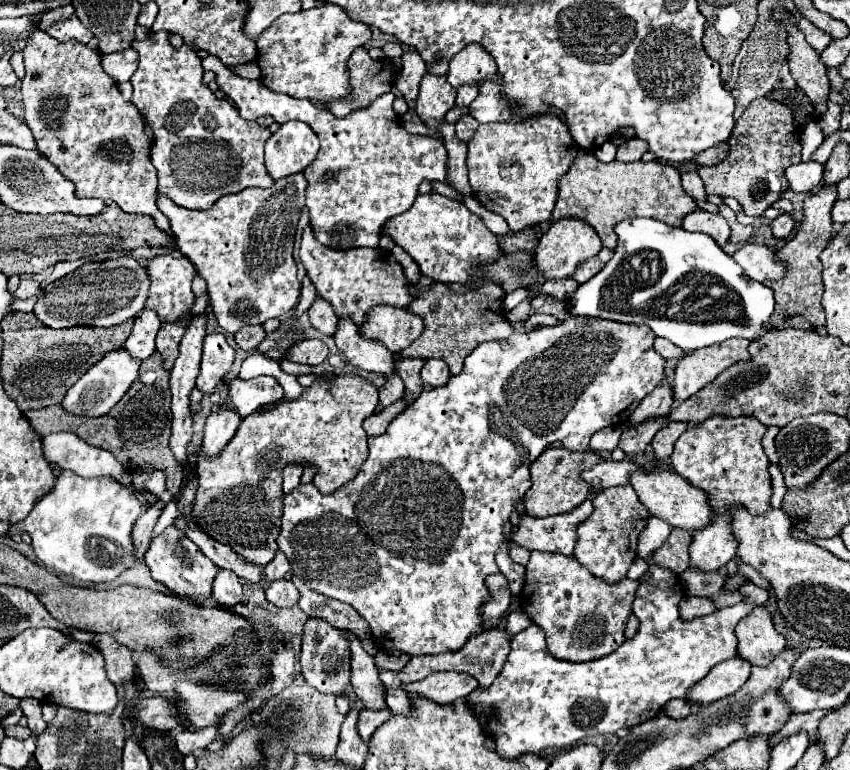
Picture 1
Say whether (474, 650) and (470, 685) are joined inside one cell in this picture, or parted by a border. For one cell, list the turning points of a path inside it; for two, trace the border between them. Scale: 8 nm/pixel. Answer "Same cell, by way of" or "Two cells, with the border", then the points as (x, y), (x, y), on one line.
Two cells, with the border (401, 682), (412, 683), (423, 680), (426, 676), (436, 672), (456, 671), (465, 672), (473, 676), (477, 680), (478, 688)

